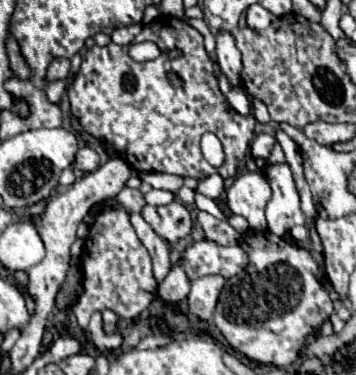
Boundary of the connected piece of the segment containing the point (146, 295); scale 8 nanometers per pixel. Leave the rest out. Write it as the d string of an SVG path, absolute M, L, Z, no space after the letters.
M105 207L101 209L101 213L95 215L95 221L85 241L81 263L83 295L73 307L73 313L83 333L87 331L89 317L93 311L115 309L115 313L121 315L121 319L131 321L141 311L145 311L157 295L157 283L151 273L151 259L131 225L129 211L123 207Z

